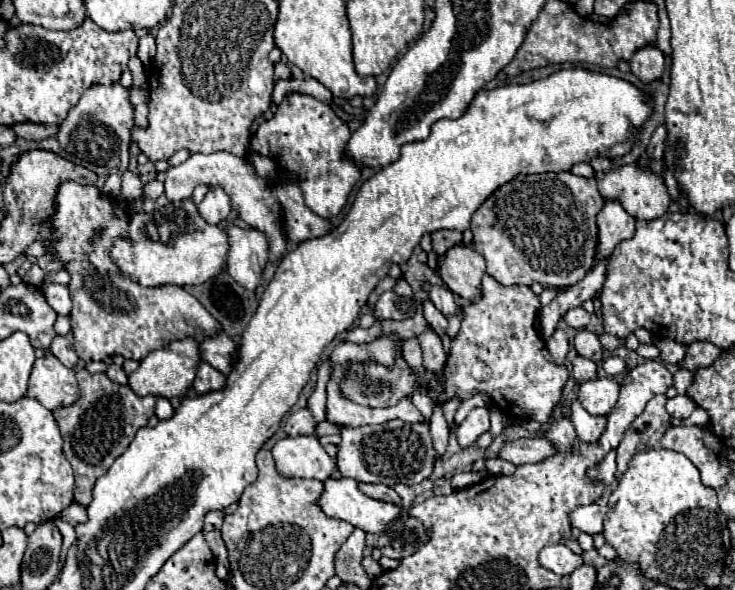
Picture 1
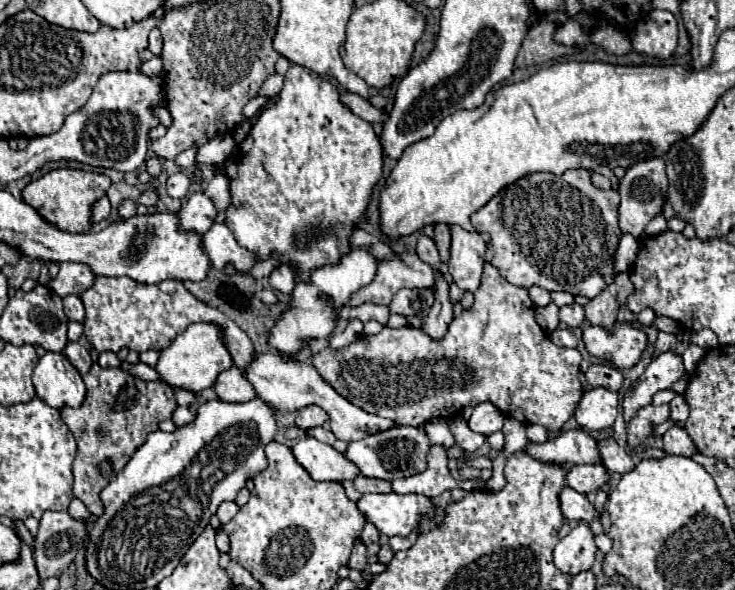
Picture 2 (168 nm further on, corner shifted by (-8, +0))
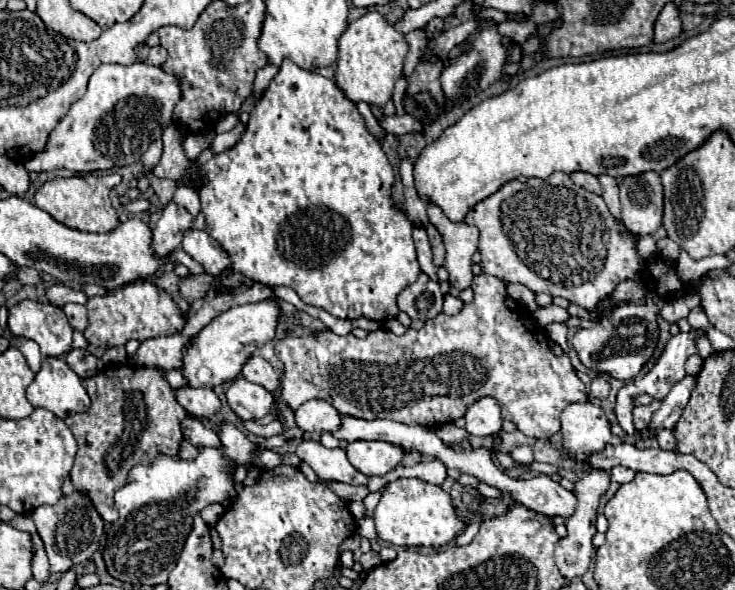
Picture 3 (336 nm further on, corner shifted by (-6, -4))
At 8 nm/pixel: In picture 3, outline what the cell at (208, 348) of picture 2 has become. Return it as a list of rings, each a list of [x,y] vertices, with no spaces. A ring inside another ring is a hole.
[[[275,299],[231,307],[203,327],[191,345],[185,347],[181,373],[189,387],[217,387],[233,381],[241,373],[241,365],[259,347],[275,337],[275,325],[279,317],[279,305]]]

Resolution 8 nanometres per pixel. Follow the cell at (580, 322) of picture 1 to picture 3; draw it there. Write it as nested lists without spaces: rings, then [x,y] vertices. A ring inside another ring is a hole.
[[[549,305],[549,307],[537,309],[537,311],[533,313],[533,317],[535,317],[535,321],[537,321],[539,327],[545,327],[545,325],[551,323],[551,321],[561,321],[561,323],[565,323],[571,315],[567,315],[567,309],[563,309],[563,307]]]

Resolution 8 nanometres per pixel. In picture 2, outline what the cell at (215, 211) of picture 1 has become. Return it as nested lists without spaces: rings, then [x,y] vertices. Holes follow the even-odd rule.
[[[193,193],[177,211],[179,217],[179,229],[181,231],[195,231],[203,235],[215,221],[215,205],[213,201],[203,193]]]

